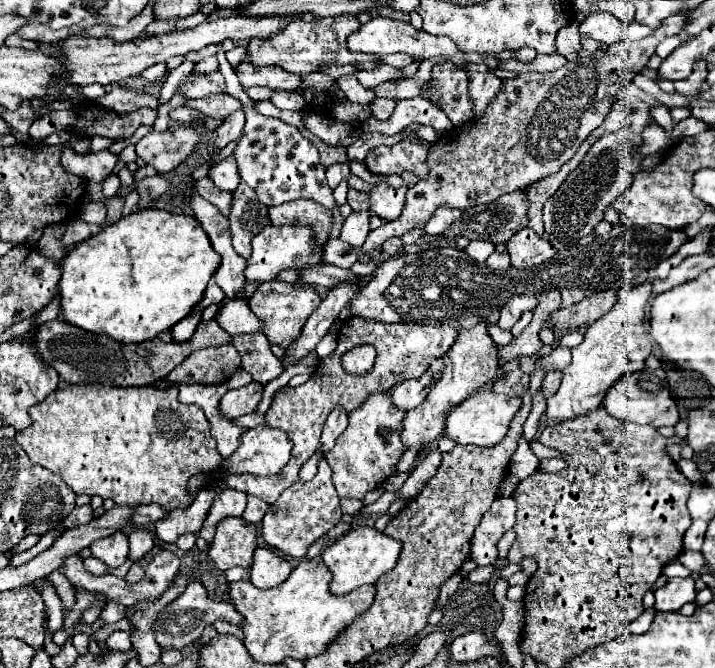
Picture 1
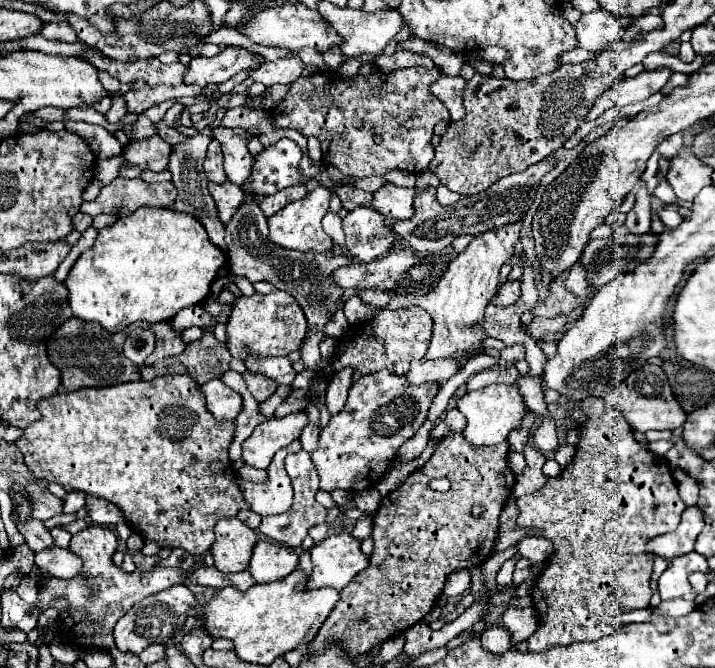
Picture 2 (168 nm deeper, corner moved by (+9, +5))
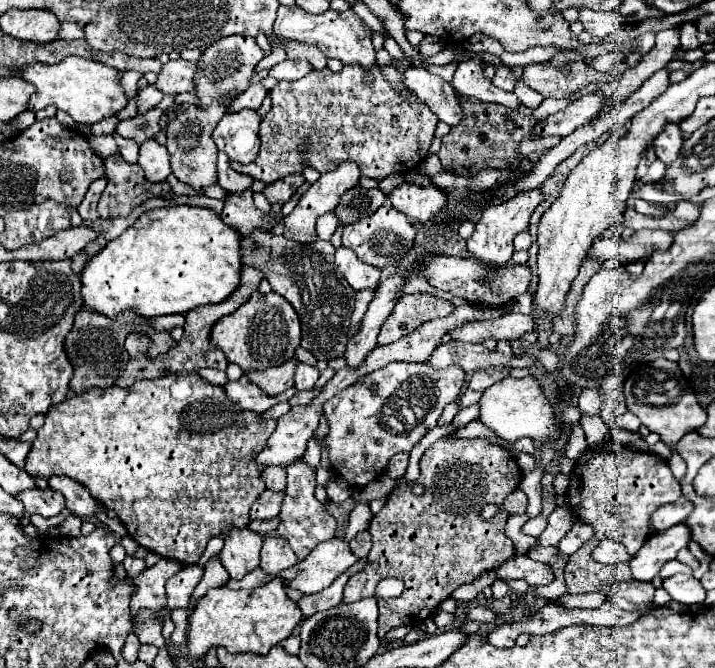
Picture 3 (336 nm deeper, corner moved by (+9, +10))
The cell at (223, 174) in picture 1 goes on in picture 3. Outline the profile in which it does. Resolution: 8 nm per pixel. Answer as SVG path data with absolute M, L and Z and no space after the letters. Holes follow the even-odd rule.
M242 109L238 113L226 113L216 125L212 139L220 151L232 161L252 163L260 151L260 129L262 117L256 111Z

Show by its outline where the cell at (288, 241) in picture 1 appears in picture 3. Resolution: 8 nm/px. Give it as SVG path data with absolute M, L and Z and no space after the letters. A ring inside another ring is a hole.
M342 161L334 171L328 171L324 175L320 175L320 179L314 185L310 185L310 189L300 197L294 211L284 217L284 237L292 239L292 241L298 241L298 243L316 241L316 219L320 215L328 213L328 211L334 211L340 197L348 189L356 187L358 181L360 181L360 171L358 171L358 165L354 161Z

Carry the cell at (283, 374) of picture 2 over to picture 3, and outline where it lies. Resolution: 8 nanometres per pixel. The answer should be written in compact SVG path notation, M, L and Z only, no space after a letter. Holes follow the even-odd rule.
M298 361L298 373L296 373L296 389L298 391L312 391L318 377L320 377L320 371L316 367Z

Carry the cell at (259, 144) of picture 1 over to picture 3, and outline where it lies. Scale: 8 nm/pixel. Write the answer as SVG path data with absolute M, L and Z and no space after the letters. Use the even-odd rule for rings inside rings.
M340 247L336 251L336 265L342 271L344 279L350 283L350 287L354 291L364 291L364 289L376 289L380 279L382 279L382 271L374 269L372 265L362 263L356 253L350 253L350 249Z

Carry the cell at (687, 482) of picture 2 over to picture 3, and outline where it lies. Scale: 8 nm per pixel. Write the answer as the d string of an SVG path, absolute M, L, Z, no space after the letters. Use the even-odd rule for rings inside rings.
M680 497L676 503L662 505L660 509L656 509L650 515L650 535L666 531L672 525L684 521L688 517L690 509L694 509L694 505L690 505L690 501L686 501L686 497Z

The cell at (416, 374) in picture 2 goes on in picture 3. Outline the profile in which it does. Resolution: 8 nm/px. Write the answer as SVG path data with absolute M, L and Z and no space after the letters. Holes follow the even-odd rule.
M448 341L446 345L436 347L432 357L428 359L430 365L448 367L448 365L460 365L468 375L474 371L488 369L488 367L520 367L520 369L532 369L536 367L536 361L532 357L514 357L514 355L502 355L498 351L488 351L484 345L478 343L462 343L462 341Z

